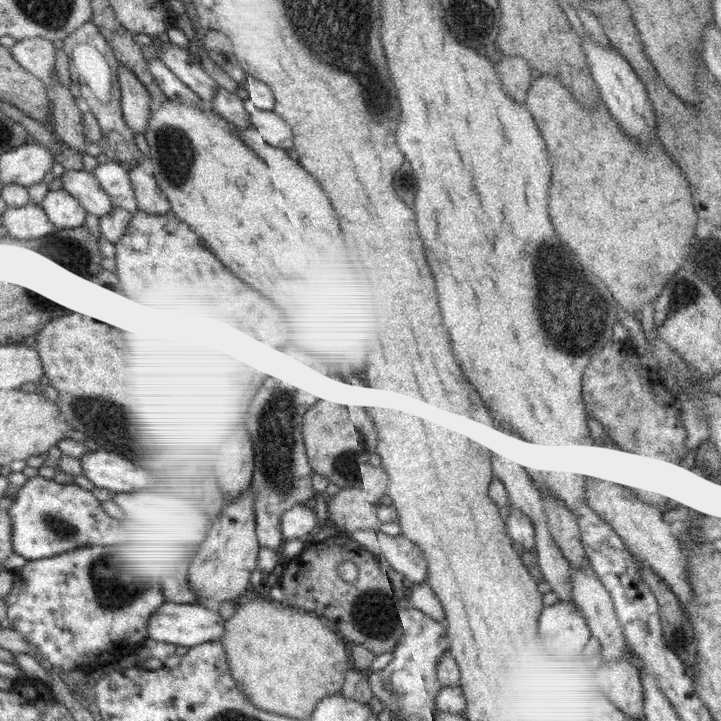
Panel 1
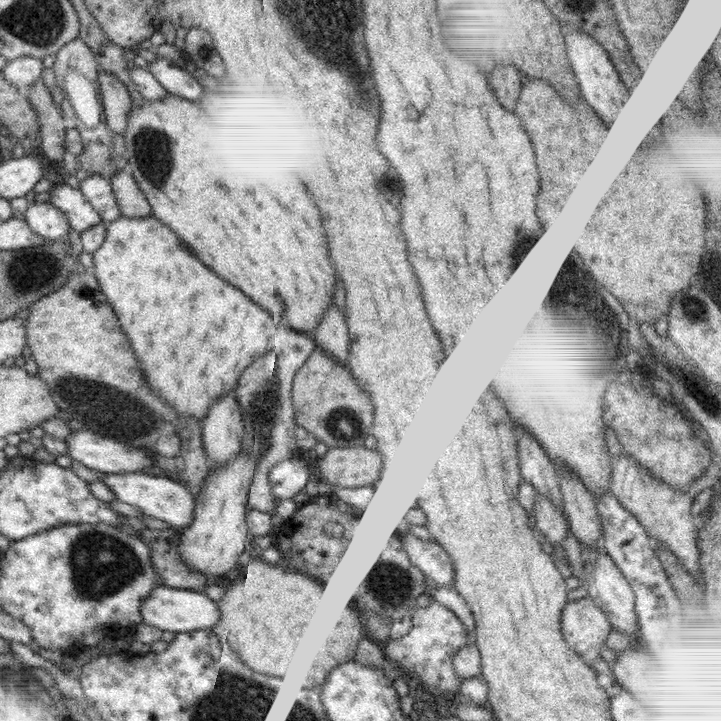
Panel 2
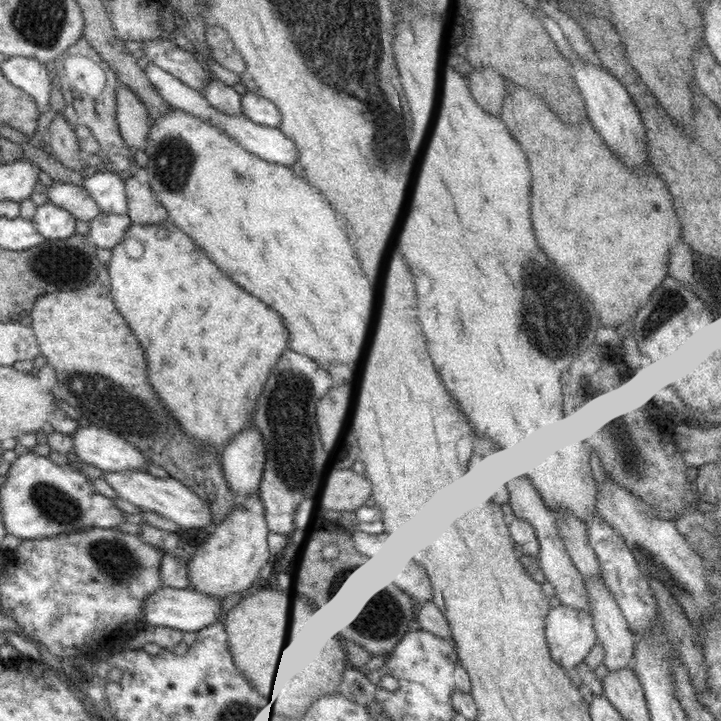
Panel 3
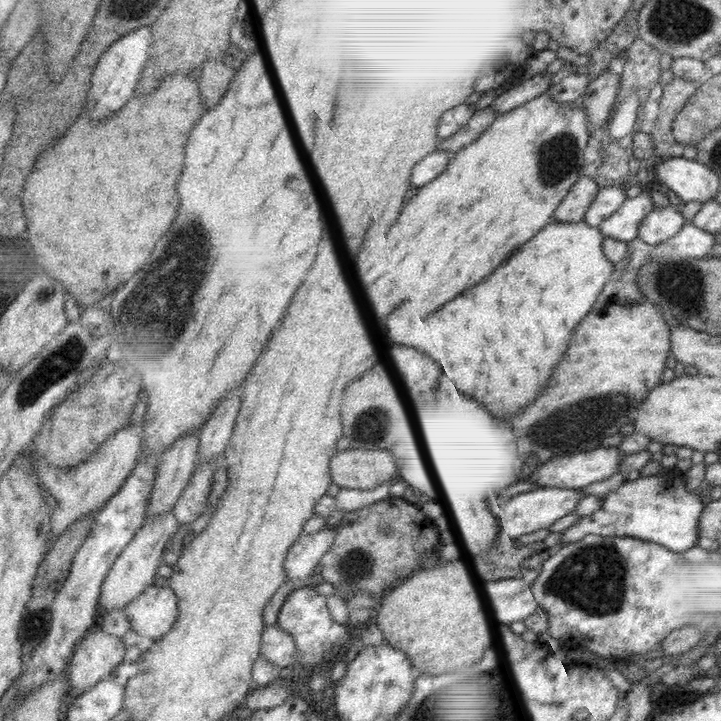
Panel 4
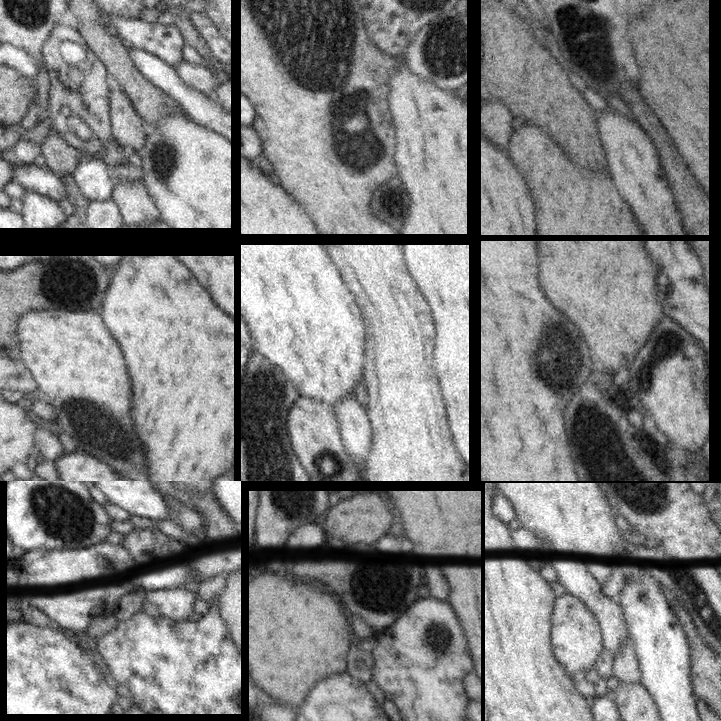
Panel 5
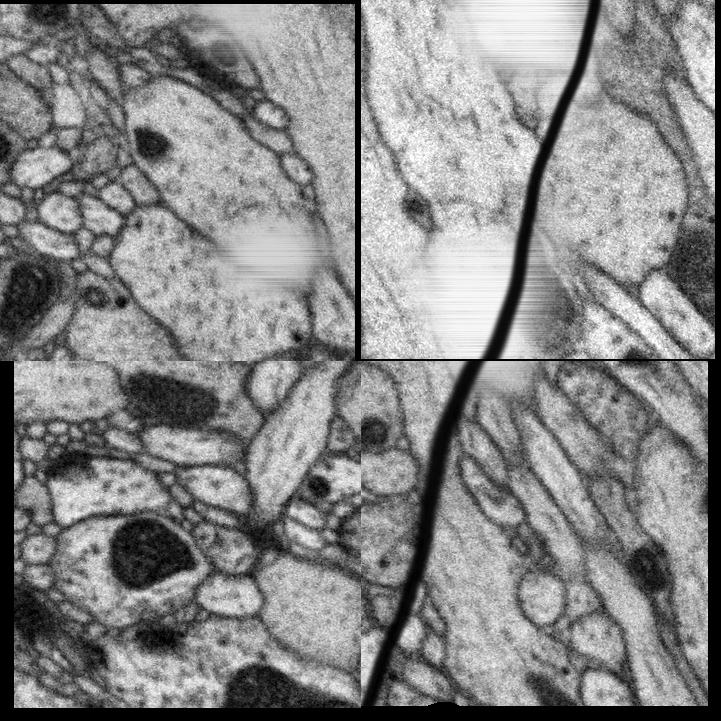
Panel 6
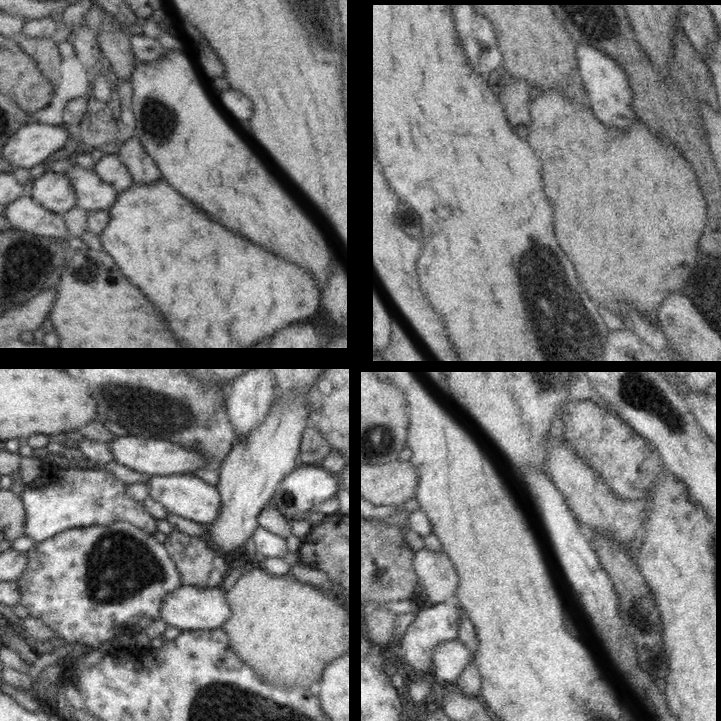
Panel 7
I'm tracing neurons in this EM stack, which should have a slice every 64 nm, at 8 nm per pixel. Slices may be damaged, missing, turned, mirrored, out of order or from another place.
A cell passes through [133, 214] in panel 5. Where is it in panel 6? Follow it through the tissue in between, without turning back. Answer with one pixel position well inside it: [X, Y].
[144, 194]

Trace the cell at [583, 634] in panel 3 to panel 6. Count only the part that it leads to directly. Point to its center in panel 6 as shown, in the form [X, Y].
[543, 594]

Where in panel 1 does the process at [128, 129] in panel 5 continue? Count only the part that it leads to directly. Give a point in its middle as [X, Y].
[136, 100]

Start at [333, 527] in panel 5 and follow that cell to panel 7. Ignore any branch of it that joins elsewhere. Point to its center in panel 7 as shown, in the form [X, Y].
[388, 484]

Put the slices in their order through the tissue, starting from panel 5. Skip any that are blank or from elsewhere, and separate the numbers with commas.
5, 3, 1, 2, 4, 7, 6

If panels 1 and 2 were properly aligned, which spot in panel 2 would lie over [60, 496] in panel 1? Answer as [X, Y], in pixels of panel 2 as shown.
[37, 475]

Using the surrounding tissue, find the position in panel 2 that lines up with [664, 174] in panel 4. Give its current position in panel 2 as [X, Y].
[47, 168]

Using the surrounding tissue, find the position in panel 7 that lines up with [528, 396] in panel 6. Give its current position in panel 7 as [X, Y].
[533, 442]

